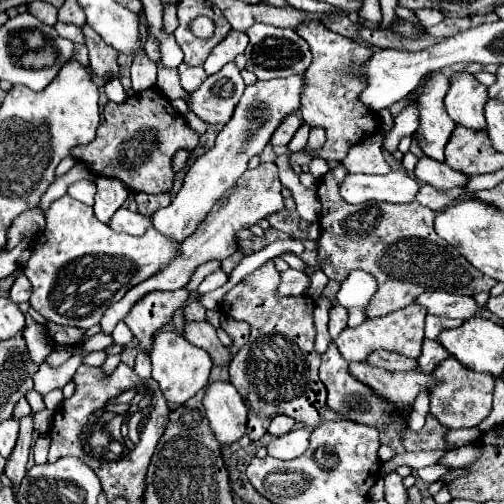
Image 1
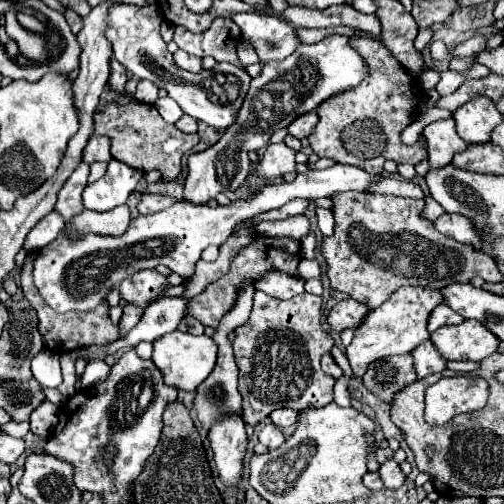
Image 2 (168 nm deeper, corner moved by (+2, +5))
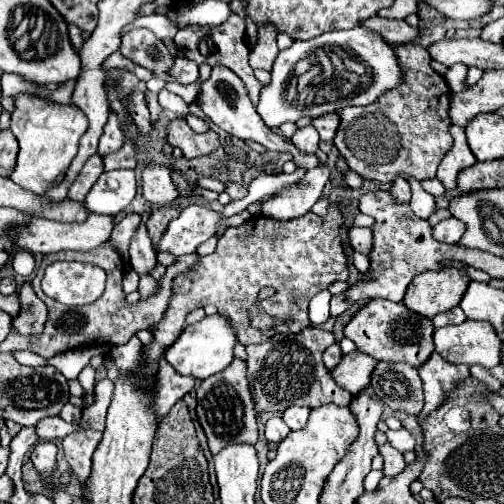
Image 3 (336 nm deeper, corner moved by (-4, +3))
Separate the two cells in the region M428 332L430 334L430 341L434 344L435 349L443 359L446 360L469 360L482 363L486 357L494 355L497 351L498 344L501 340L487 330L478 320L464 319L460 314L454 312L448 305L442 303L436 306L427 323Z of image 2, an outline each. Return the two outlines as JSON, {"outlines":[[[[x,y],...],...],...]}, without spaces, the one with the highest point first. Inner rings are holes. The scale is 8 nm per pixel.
{"outlines":[[[[442,303],[436,306],[427,323],[428,332],[434,332],[437,328],[446,326],[446,325],[457,325],[464,322],[464,318],[460,316],[457,312],[454,312],[452,308],[449,308],[448,305]]],[[[465,319],[461,324],[437,328],[429,339],[443,359],[478,363],[494,355],[501,342],[481,322],[471,319]]]]}

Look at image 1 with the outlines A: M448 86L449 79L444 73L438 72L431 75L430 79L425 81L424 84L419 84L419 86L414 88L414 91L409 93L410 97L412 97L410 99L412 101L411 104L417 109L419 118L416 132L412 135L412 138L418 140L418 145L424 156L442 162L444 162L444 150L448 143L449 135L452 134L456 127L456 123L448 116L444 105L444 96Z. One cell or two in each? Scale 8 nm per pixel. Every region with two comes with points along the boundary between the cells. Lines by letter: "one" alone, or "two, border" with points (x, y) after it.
A: one

